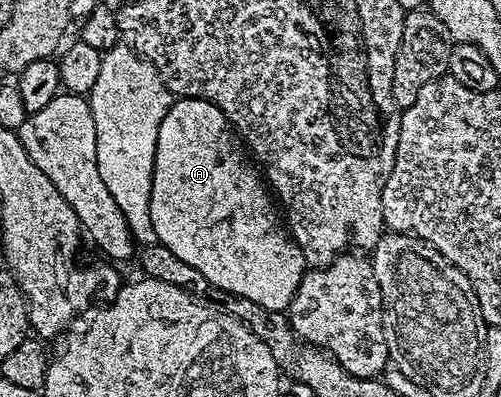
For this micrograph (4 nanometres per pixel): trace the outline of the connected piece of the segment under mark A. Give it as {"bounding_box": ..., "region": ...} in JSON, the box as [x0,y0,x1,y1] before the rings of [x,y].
{"bounding_box":[150,98,308,313],"region":[[[178,98],[171,103],[168,114],[164,114],[164,122],[160,122],[160,134],[156,138],[156,158],[154,159],[154,177],[152,178],[152,194],[150,195],[150,213],[152,214],[152,226],[158,235],[158,243],[163,244],[180,262],[188,266],[194,266],[204,274],[204,278],[210,283],[210,286],[220,290],[231,292],[240,298],[251,299],[252,302],[259,303],[269,311],[278,311],[285,313],[289,309],[292,298],[300,286],[304,273],[308,265],[306,259],[302,257],[302,251],[298,249],[298,243],[290,235],[275,201],[272,199],[271,189],[267,181],[260,175],[259,169],[246,161],[248,157],[247,149],[240,139],[239,133],[235,131],[225,114],[216,106],[212,106],[206,100],[187,100]]]}

